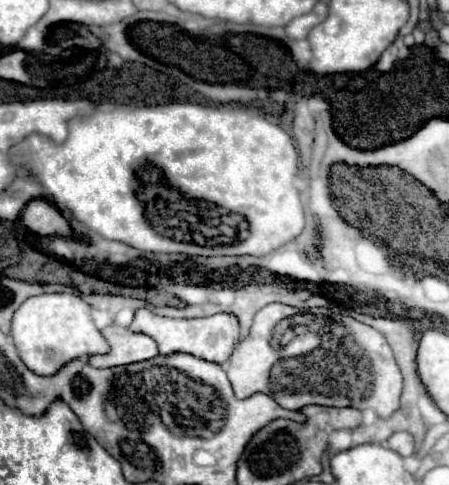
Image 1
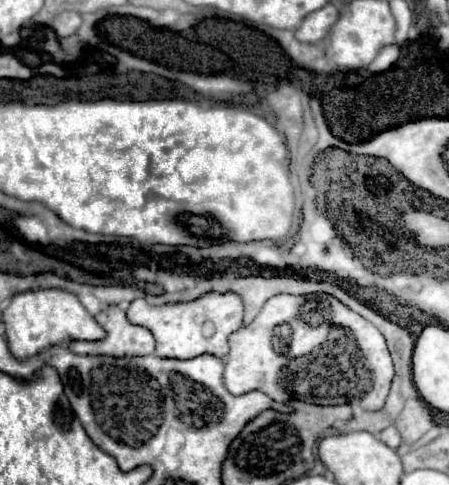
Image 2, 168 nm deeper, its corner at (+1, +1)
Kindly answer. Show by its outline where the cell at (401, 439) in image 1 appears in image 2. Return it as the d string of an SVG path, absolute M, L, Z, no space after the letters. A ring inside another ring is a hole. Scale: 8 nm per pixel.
M389 426L389 428L381 430L379 440L385 442L389 448L397 448L401 444L401 434L399 434L399 430L395 426Z

